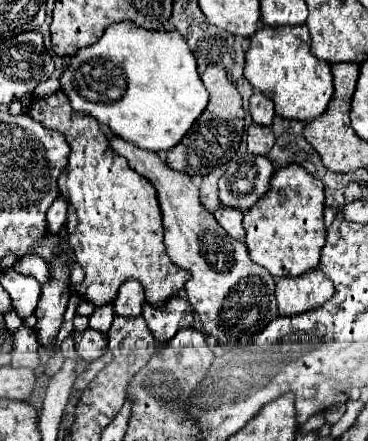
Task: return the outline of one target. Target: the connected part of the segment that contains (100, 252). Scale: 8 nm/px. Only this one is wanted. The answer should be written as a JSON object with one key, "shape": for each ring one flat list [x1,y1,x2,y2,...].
{"shape":[[58,90,50,96,34,98,28,116,50,130,62,132,70,144,70,158,58,178,58,192,68,202,64,238,86,274,86,282,78,286,68,282,70,290,94,306,102,306,114,302,124,280,134,278,144,286,150,304,164,304,168,296,174,296,184,286,190,272,176,266,166,256,156,188,142,174,132,170,122,156,112,152,96,120,90,120,90,116,76,116,76,112,70,110,64,92]]}

